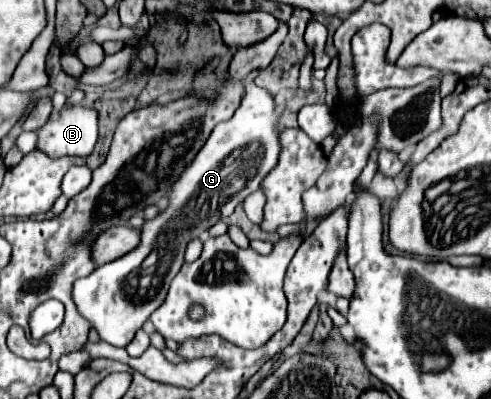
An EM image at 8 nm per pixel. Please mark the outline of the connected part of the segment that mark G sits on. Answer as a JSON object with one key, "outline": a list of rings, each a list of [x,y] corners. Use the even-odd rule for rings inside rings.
{"outline":[[[248,75],[246,93],[234,117],[214,127],[206,145],[174,183],[168,207],[140,227],[138,247],[124,257],[96,267],[92,275],[74,283],[78,311],[92,323],[102,341],[114,347],[126,347],[146,319],[164,303],[170,281],[184,265],[186,245],[216,225],[222,219],[222,209],[224,217],[232,215],[238,203],[260,189],[262,179],[274,169],[274,163],[278,163],[280,143],[276,123],[280,111],[282,107],[274,103],[274,97],[266,89],[256,87],[254,77]],[[150,253],[156,253],[156,265],[140,269]],[[134,271],[138,271],[138,279],[134,283],[124,283]]]}

